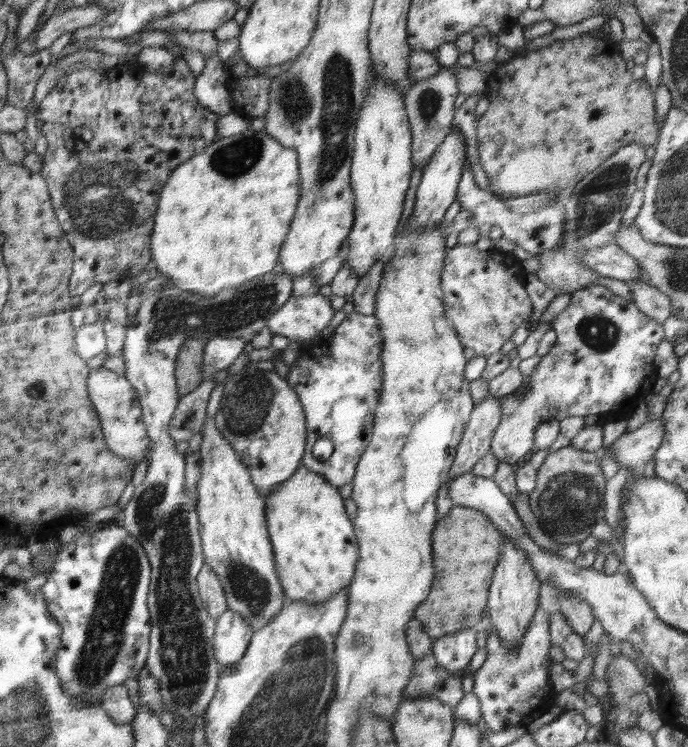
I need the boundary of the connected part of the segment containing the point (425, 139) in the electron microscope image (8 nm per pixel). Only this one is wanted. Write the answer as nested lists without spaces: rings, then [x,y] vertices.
[[[452,67],[440,68],[434,76],[413,83],[412,87],[406,91],[404,104],[412,134],[412,166],[414,168],[423,170],[428,160],[432,158],[432,154],[436,152],[436,148],[448,136],[450,128],[454,127],[452,125],[456,111],[454,101],[458,94],[458,80]]]

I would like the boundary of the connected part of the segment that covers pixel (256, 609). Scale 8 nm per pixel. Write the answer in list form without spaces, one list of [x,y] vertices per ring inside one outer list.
[[[207,418],[203,424],[202,443],[200,444],[200,479],[196,481],[196,510],[199,518],[199,534],[206,564],[217,574],[222,585],[228,609],[232,609],[254,629],[265,627],[284,607],[286,596],[280,578],[276,574],[274,550],[268,534],[265,515],[265,498],[252,483],[248,467],[237,457],[230,441],[218,431],[215,419]]]

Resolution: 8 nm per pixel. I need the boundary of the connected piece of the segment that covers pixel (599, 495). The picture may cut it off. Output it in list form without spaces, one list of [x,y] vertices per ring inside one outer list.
[[[571,444],[549,453],[538,468],[534,490],[529,494],[529,506],[539,526],[554,541],[580,544],[592,534],[594,524],[604,519],[605,482],[597,452],[583,451]]]

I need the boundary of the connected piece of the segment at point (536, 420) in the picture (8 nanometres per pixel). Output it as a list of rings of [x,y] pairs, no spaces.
[[[593,285],[574,292],[570,304],[550,323],[556,332],[556,341],[548,354],[540,360],[536,371],[530,374],[530,380],[521,389],[521,400],[517,391],[510,396],[500,397],[502,416],[495,428],[491,440],[492,454],[498,462],[521,463],[534,446],[534,437],[538,425],[552,420],[561,420],[569,416],[599,415],[612,411],[617,403],[630,401],[636,397],[648,396],[659,377],[654,365],[656,348],[664,340],[663,323],[651,319],[633,304],[632,300],[620,298],[604,286]]]

